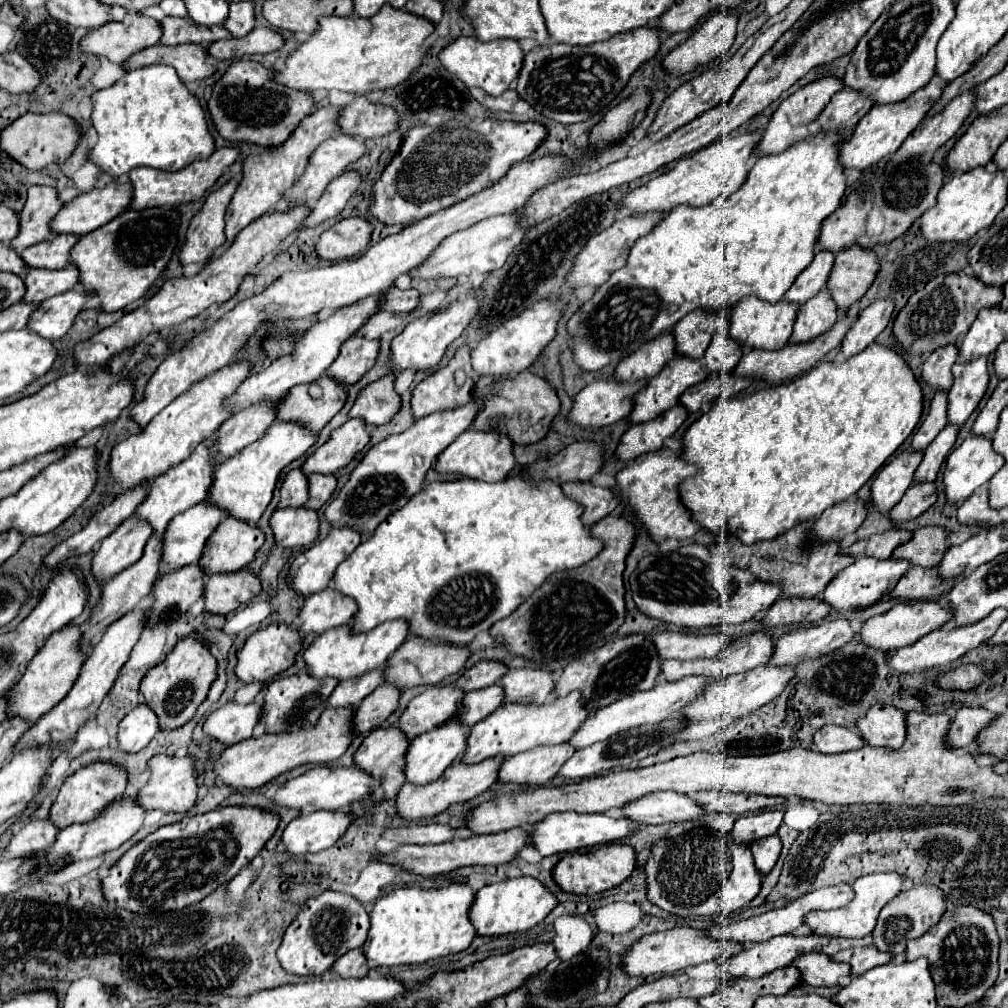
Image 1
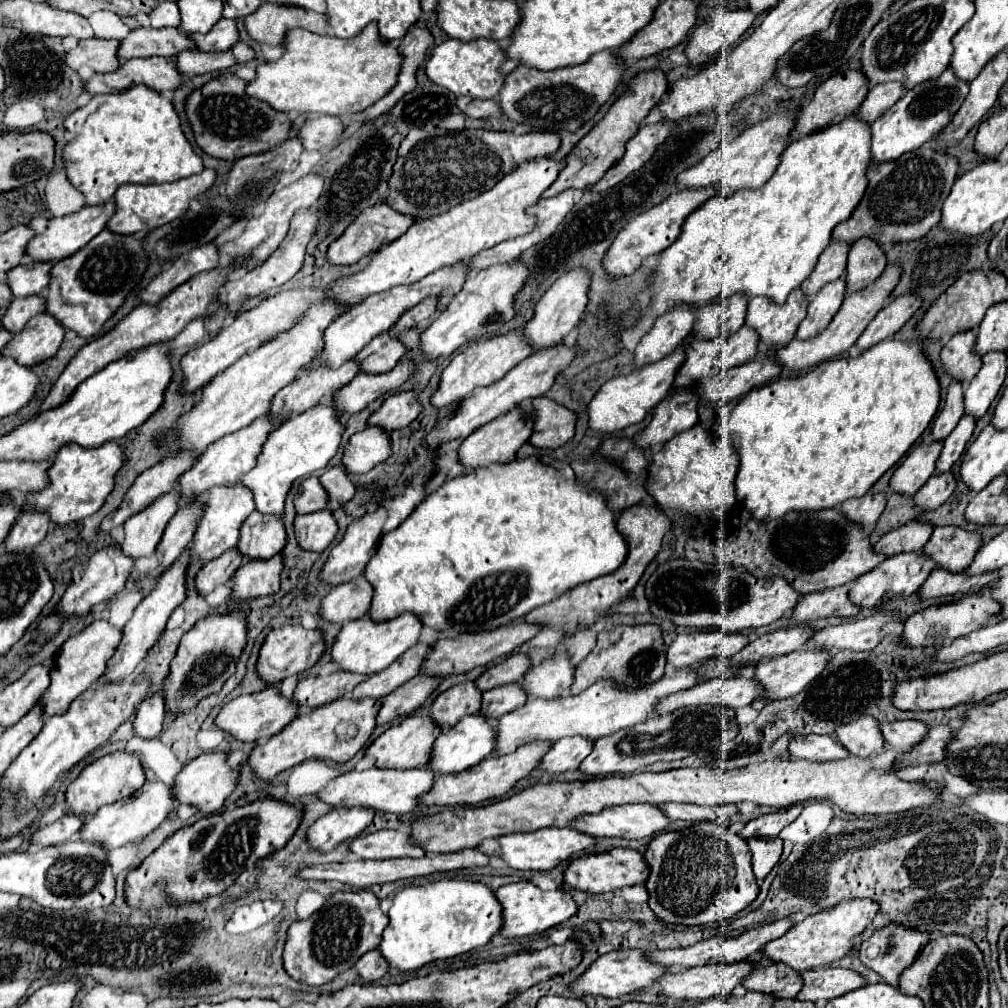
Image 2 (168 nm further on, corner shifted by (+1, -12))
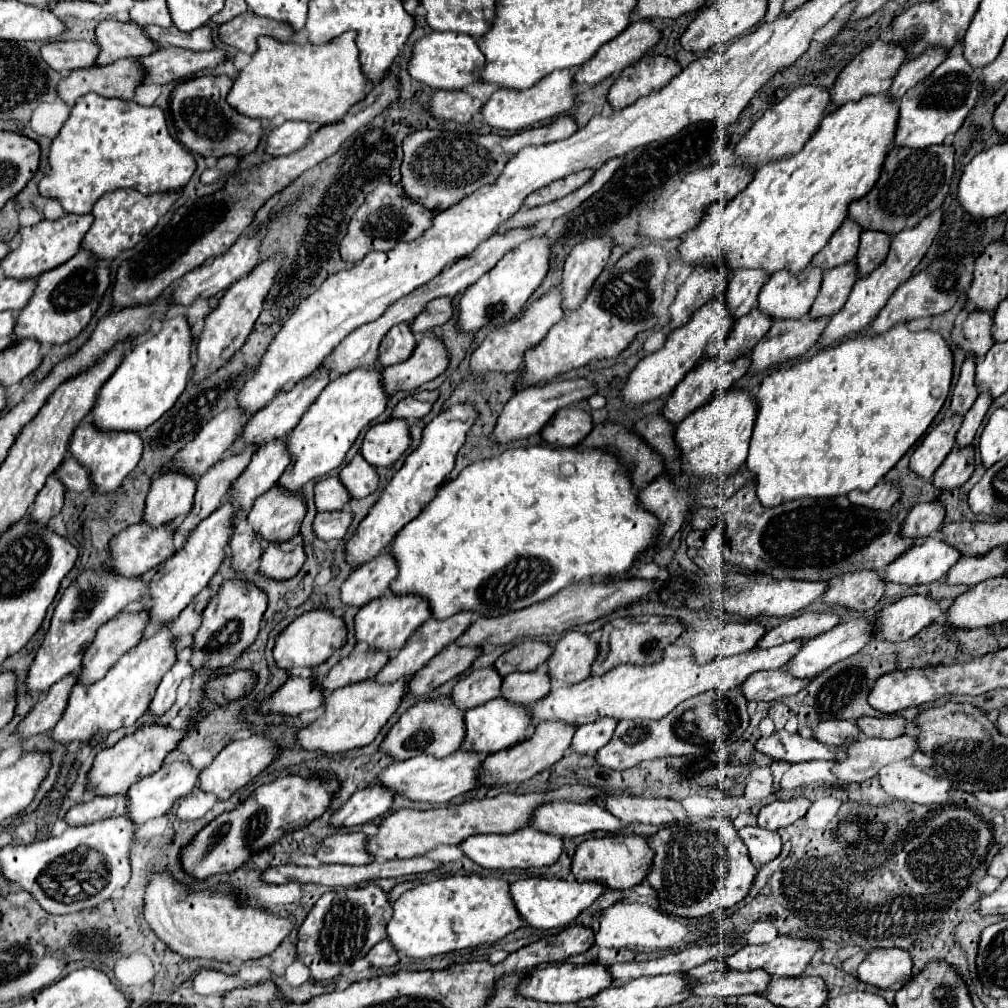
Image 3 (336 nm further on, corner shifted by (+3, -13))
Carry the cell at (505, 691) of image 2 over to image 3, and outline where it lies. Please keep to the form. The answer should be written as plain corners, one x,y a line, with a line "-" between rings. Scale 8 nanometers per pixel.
544,670
536,672
512,672
502,680
500,698
518,704
532,706
538,698
544,698
550,690
550,678
546,678

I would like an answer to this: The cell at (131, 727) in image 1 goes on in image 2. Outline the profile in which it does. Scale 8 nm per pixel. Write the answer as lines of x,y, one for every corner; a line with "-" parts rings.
162,691
150,695
136,711
134,719
134,731
138,737
152,739
162,731
162,721
166,715
166,701

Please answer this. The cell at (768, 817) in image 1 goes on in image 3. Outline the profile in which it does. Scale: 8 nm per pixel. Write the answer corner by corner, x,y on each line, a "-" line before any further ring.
792,798
792,800
776,800
766,804
760,814
758,814
758,826
766,830
778,830
794,824
800,820
808,808
810,808
808,798

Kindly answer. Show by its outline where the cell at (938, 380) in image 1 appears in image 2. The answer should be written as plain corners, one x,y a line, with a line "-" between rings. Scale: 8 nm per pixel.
972,329
962,331
946,341
940,355
946,371
962,383
970,381
982,365
982,357
976,357
976,353
972,353
974,343
976,343
976,333

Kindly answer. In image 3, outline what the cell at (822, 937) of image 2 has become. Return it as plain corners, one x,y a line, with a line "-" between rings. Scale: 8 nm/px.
780,934
776,940
758,946
742,946
726,960
732,970
764,968
772,976
800,976
816,952
822,950
822,940
798,938

